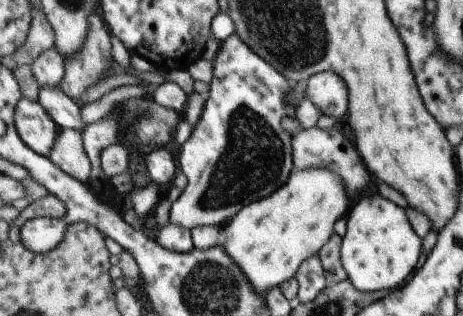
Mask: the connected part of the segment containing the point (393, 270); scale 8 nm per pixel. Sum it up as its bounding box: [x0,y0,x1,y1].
[341,192,422,291]

